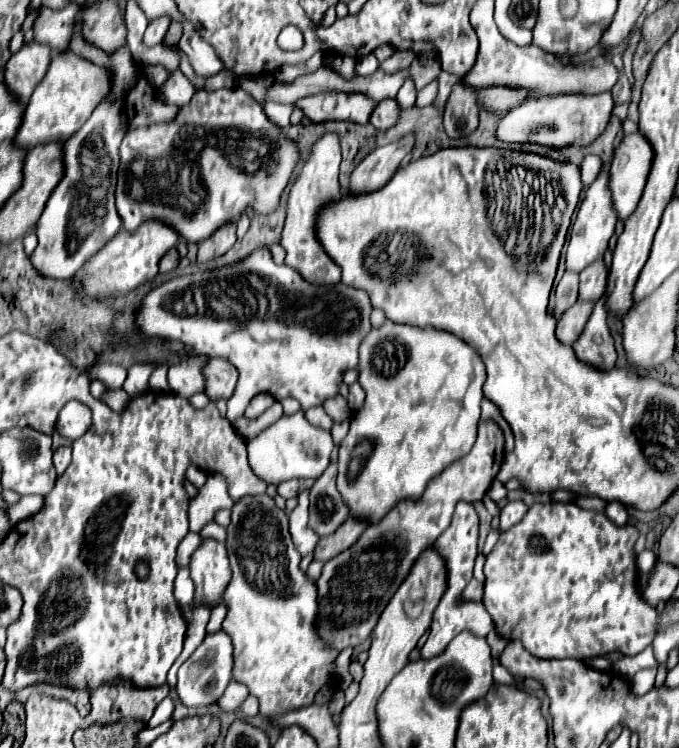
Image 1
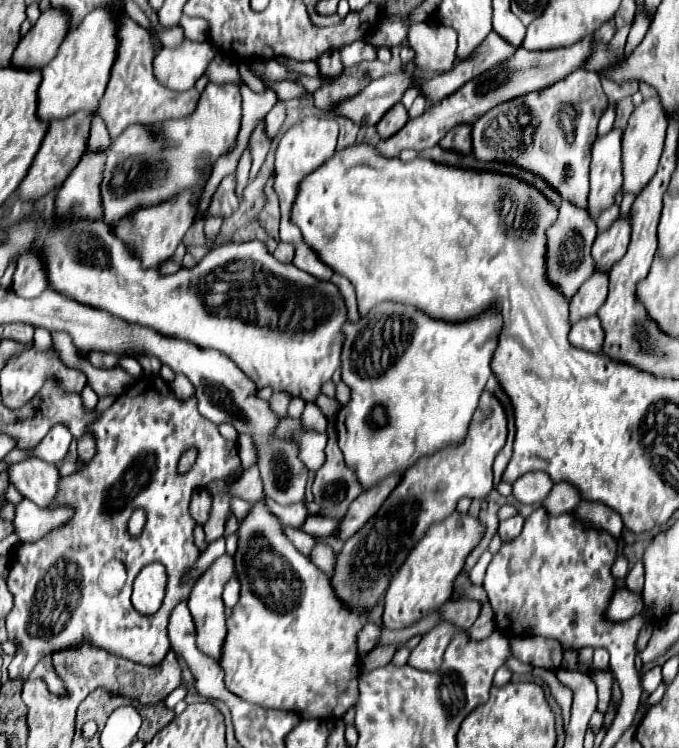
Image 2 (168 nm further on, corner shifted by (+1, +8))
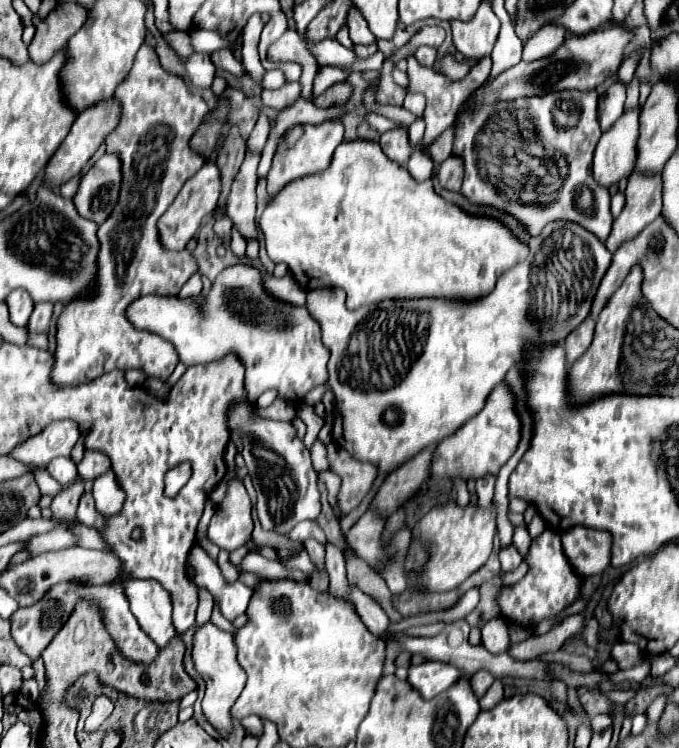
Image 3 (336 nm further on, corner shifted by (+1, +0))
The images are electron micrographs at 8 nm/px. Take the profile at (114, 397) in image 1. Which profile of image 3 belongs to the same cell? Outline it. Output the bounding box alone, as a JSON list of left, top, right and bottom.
[77,449,111,479]

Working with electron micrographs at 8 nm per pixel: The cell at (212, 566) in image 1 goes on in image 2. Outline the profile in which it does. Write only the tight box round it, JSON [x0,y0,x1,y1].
[189,555,233,663]

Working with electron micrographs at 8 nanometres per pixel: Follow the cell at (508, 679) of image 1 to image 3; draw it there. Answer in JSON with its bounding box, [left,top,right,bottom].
[481,679,503,709]

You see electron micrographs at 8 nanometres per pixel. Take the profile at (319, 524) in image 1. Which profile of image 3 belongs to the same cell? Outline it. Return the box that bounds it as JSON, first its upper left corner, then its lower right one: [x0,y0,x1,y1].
[327,443,375,515]

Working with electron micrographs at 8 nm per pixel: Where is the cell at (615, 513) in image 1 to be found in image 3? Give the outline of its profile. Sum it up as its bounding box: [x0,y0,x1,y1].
[561,525,613,577]

